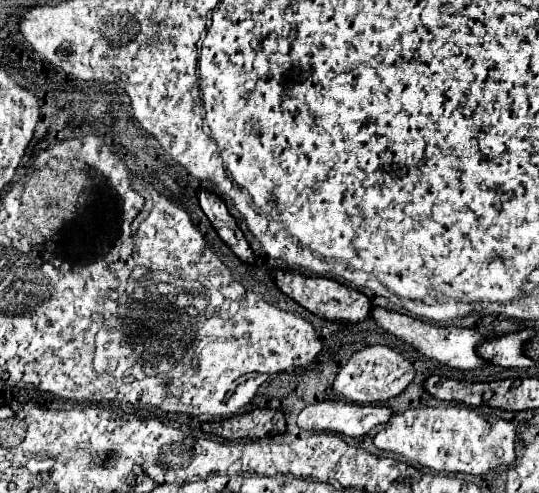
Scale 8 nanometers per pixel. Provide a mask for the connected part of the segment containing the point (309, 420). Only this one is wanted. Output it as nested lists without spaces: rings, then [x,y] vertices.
[[[321,401],[305,407],[297,425],[307,431],[329,431],[345,437],[361,437],[377,425],[385,425],[393,415],[393,409],[385,405],[357,405],[343,401]]]

